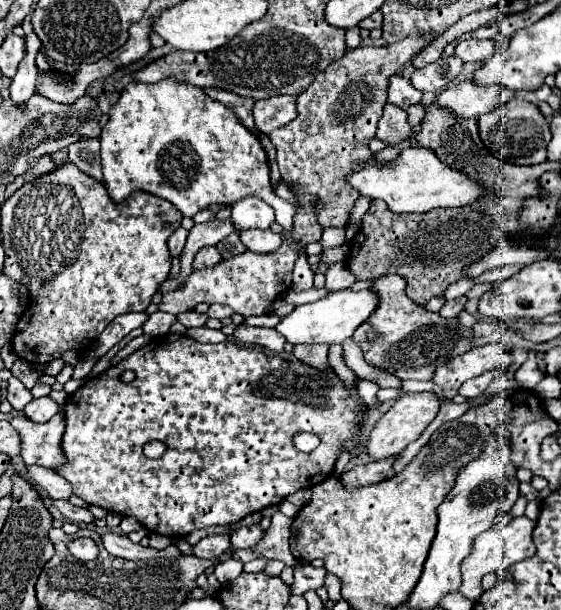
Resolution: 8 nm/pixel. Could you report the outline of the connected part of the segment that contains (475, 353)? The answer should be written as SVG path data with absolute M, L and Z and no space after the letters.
M492 343L470 349L462 353L462 357L454 357L450 365L438 367L432 381L444 391L446 399L452 399L464 381L474 379L494 367L510 367L510 365L512 357L502 349L500 343Z

